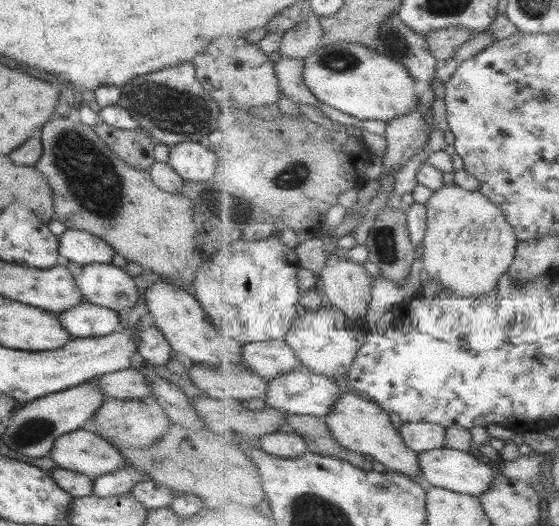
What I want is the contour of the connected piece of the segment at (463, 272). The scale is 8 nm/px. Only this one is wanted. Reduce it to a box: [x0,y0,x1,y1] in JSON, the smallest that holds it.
[419,184,520,297]

